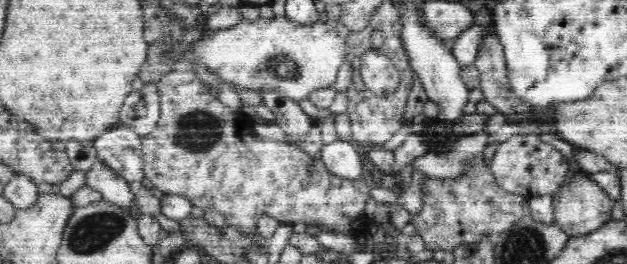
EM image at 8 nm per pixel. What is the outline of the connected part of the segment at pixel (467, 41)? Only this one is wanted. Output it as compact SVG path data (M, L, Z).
M474 23L450 42L452 44L450 52L462 68L474 63L479 46L481 46L480 41L492 32L490 25Z

